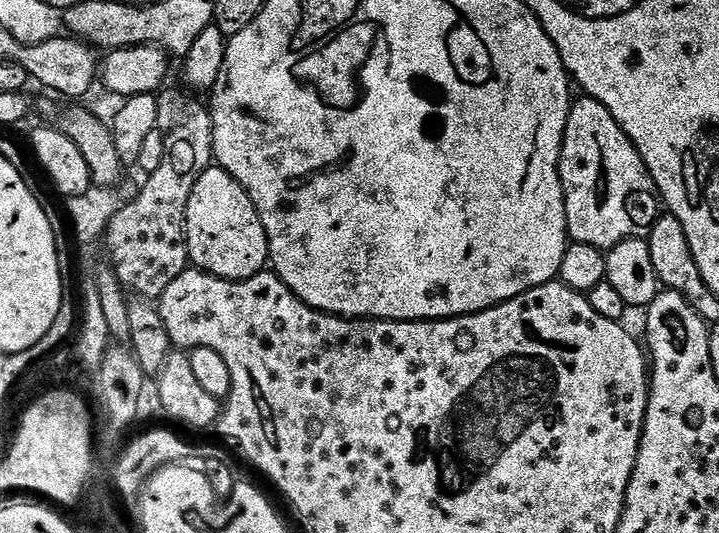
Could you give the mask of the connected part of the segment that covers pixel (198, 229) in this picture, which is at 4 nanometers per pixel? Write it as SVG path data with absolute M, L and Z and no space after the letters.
M207 168L186 202L186 246L191 267L223 280L254 278L269 267L268 239L250 194L224 168Z

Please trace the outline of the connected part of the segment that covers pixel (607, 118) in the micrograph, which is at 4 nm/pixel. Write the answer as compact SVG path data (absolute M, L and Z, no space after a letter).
M583 96L572 101L572 109L566 122L564 141L560 151L560 181L566 206L566 226L569 241L607 250L624 240L647 237L654 222L662 215L662 201L656 190L654 178L648 172L646 162L638 154L632 140L614 122L610 110L593 96Z

